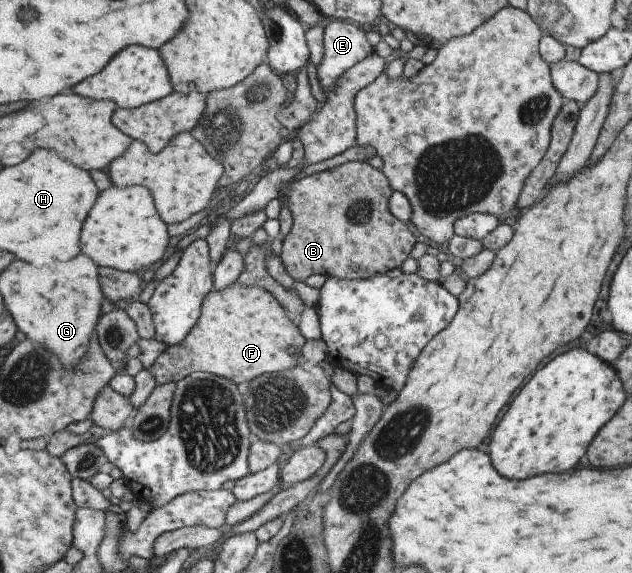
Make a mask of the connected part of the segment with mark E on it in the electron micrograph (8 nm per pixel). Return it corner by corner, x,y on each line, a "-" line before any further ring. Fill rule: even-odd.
330,20
323,28
320,64
316,66
316,78
322,90
334,90
340,76
344,76
354,64
374,53
365,33
342,20

